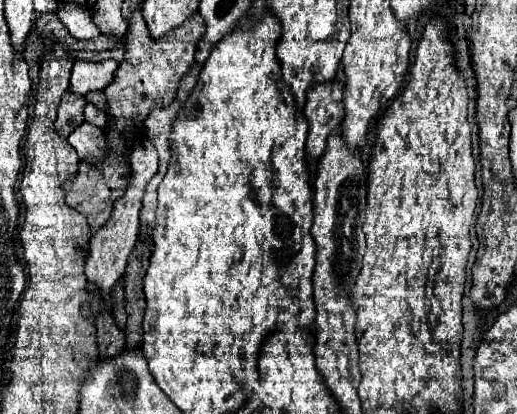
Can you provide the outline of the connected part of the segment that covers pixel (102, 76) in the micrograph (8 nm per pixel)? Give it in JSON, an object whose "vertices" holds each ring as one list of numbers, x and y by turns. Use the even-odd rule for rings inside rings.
{"vertices":[[105,59,105,61,75,61,73,73,71,73,71,93,87,95,89,91,99,91,105,89,117,71,117,61,115,59]]}

